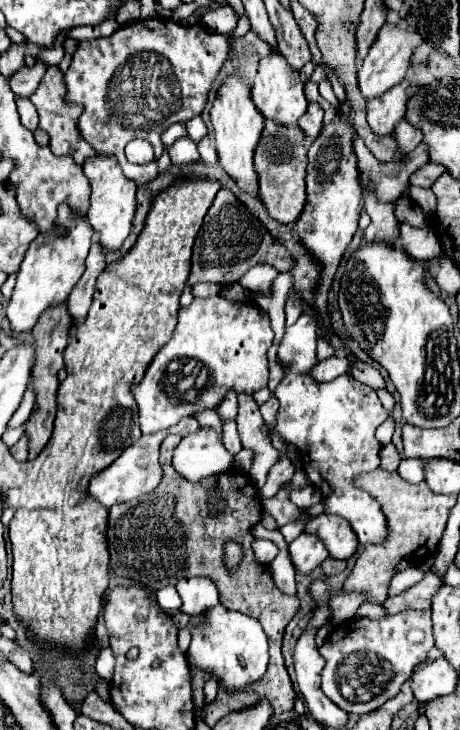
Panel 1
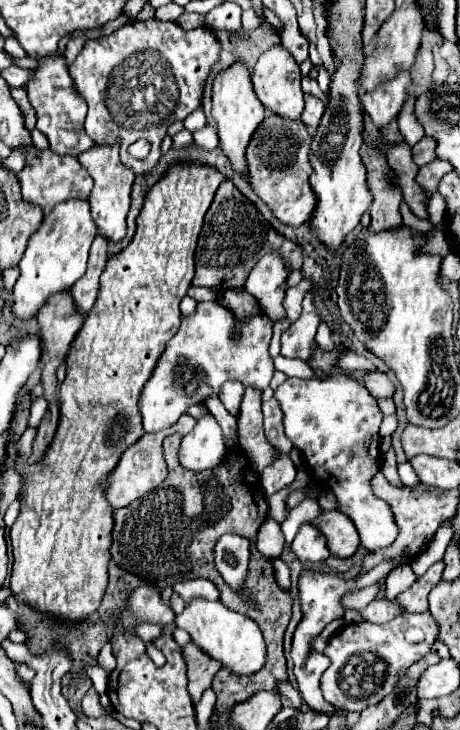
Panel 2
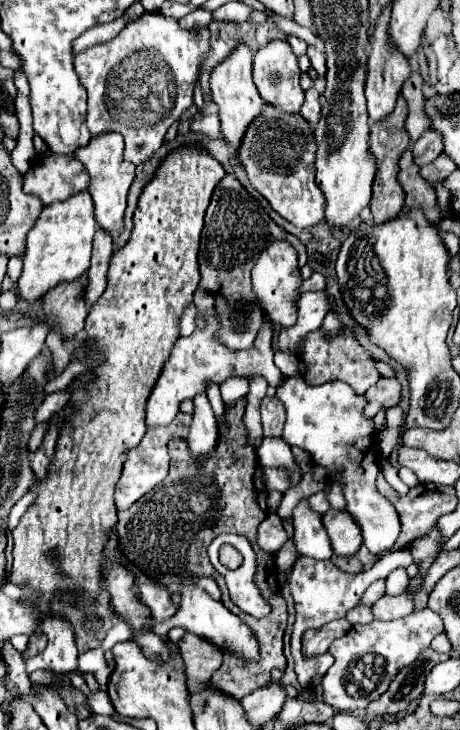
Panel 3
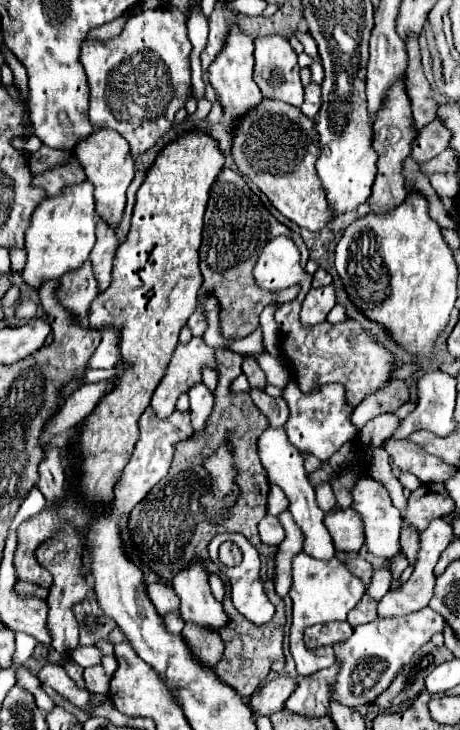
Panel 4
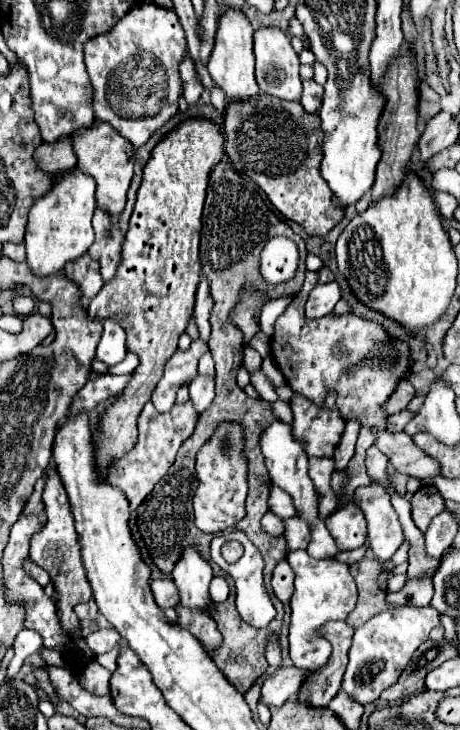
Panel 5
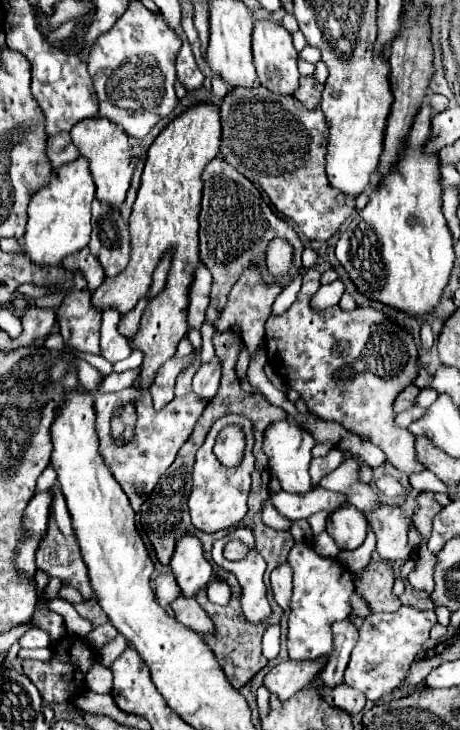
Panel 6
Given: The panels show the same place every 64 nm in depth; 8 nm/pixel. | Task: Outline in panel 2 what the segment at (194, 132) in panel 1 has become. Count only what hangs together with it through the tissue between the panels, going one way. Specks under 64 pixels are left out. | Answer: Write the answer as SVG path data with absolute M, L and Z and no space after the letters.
M200 106L198 110L194 110L194 112L184 120L184 126L186 126L190 132L194 132L196 128L202 128L204 124L206 124L206 116L204 116L202 106Z

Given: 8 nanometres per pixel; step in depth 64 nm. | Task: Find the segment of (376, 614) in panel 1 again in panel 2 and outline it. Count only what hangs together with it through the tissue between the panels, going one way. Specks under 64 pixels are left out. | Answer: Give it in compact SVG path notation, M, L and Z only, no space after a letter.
M374 600L370 602L364 610L362 610L362 616L368 620L368 622L388 622L392 618L396 618L398 614L402 614L404 608L400 604L396 604L394 600Z

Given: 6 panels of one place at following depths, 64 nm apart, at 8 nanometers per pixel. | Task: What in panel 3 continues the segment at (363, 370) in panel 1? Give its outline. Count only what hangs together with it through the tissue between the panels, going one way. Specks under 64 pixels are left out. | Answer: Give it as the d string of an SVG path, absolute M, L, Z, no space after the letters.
M380 378L380 382L376 386L372 386L364 396L366 396L364 416L372 418L380 410L388 410L400 402L402 386L396 378Z

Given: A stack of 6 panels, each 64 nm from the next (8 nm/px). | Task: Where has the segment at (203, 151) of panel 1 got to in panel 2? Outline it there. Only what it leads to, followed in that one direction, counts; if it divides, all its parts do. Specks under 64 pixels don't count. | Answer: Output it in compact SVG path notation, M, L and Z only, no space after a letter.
M206 124L204 128L200 128L200 130L194 130L194 142L198 144L198 146L202 146L204 150L214 150L216 146L218 146L218 134L216 134L216 126L210 126L210 124Z

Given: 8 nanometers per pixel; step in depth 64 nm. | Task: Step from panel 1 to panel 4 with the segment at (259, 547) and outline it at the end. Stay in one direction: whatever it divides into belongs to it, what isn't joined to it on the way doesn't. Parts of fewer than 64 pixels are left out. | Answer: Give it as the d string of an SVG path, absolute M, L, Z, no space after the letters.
M266 514L264 520L258 524L260 530L260 538L264 540L264 544L280 544L284 540L284 528L280 526L278 518L272 514Z

